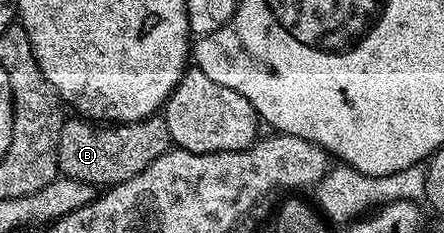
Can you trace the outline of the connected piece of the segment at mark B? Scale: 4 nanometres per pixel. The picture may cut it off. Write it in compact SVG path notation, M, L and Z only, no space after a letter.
M160 114L129 124L68 118L65 119L58 138L56 166L59 175L69 176L78 182L93 186L111 186L134 178L134 174L142 174L142 170L146 170L150 162L162 158L162 154L166 154L172 147L170 126L166 126L164 117Z

